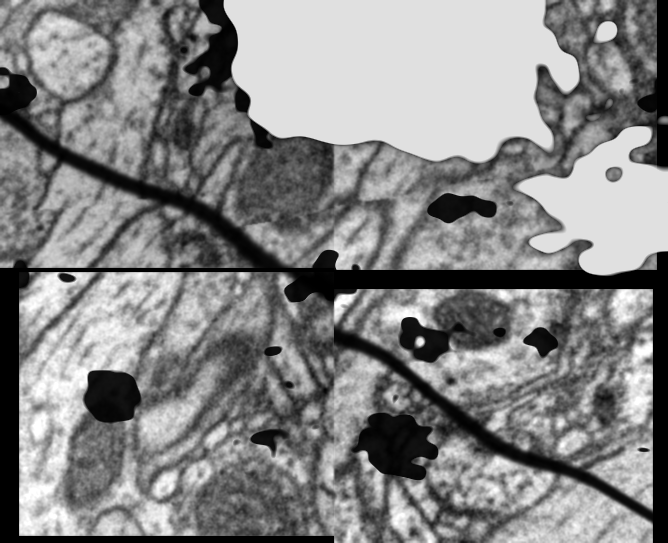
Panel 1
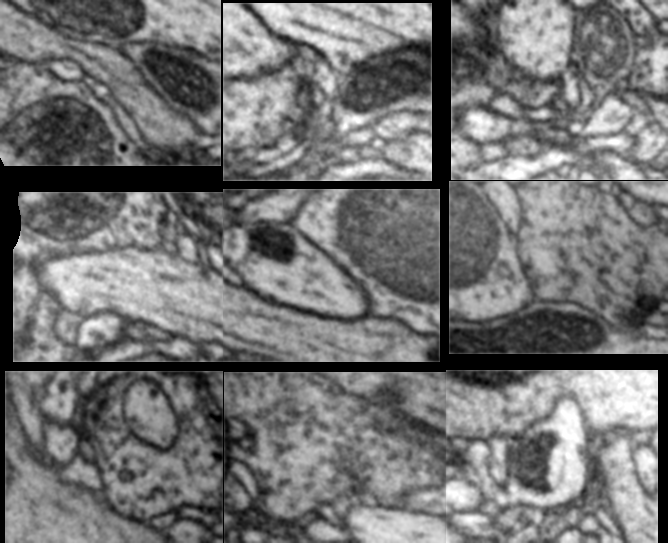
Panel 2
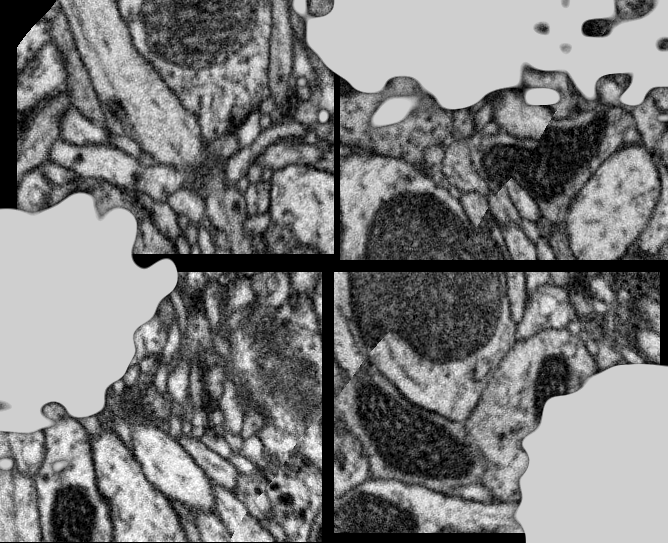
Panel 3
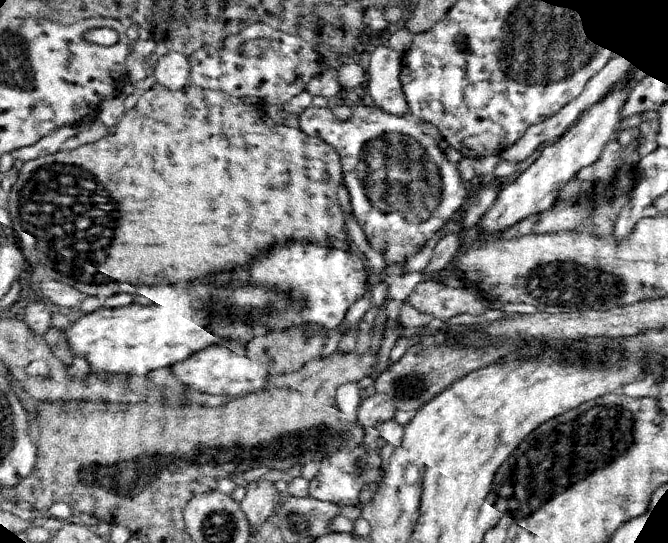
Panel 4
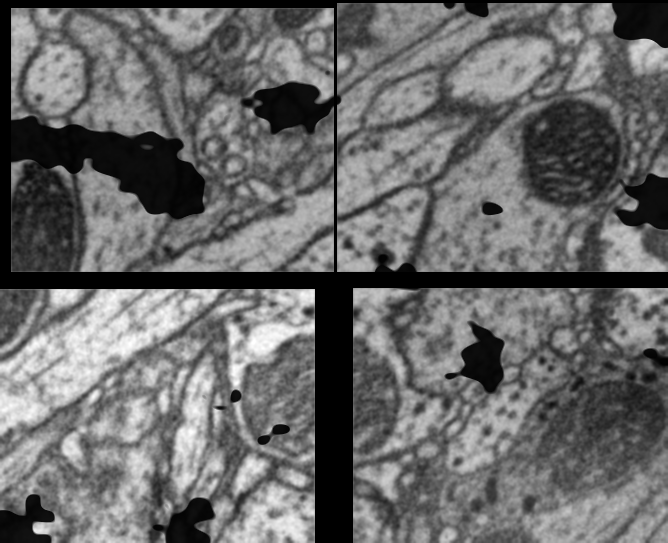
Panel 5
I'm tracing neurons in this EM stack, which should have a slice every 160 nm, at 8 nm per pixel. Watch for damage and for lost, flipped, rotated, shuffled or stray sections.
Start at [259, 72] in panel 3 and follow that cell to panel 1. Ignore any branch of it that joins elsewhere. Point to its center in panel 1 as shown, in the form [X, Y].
[241, 526]

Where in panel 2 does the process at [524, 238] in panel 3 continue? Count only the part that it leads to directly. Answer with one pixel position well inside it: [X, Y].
[507, 203]

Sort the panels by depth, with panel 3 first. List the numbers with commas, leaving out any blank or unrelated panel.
3, 2, 1, 4, 5

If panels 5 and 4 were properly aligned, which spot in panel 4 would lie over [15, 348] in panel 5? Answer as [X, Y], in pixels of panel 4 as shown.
[599, 393]

